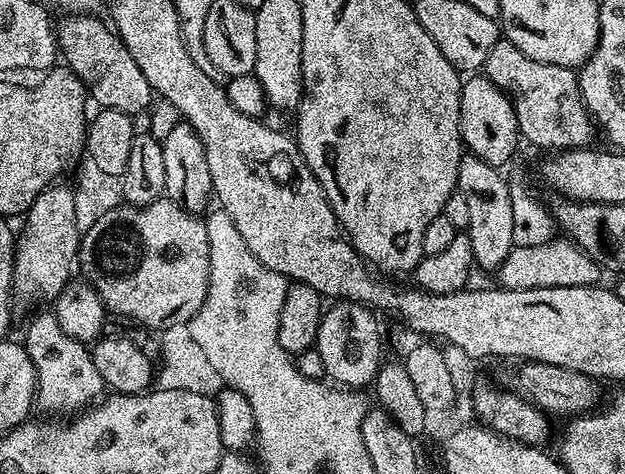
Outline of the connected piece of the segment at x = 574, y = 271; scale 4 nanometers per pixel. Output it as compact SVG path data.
M555 238L540 246L515 247L496 273L497 279L502 279L499 280L501 287L520 290L556 286L598 286L603 283L602 275L602 265L597 264L583 248L569 238Z

